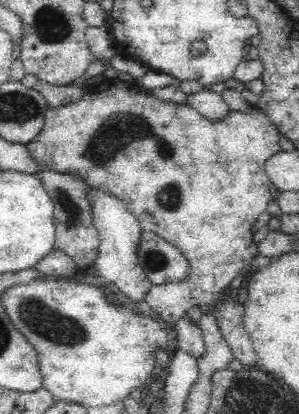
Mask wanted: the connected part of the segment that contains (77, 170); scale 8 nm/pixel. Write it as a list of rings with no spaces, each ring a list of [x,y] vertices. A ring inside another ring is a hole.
[[[117,77],[113,79],[106,78],[97,83],[97,85],[87,87],[86,93],[77,103],[56,108],[48,107],[45,112],[43,130],[31,143],[27,144],[27,148],[36,164],[44,164],[49,166],[49,169],[52,171],[82,178],[89,186],[92,185],[93,188],[99,188],[103,192],[122,200],[127,205],[127,210],[136,217],[137,221],[140,221],[143,230],[156,233],[159,237],[165,238],[187,258],[188,264],[191,265],[187,278],[175,283],[152,284],[143,297],[143,300],[151,306],[155,314],[166,323],[174,325],[175,321],[182,317],[193,305],[199,305],[203,309],[202,313],[209,311],[209,305],[213,305],[215,301],[223,299],[221,291],[228,285],[237,282],[242,269],[251,263],[254,256],[258,255],[257,244],[253,242],[251,235],[251,227],[259,219],[259,215],[263,215],[266,212],[269,202],[272,201],[271,191],[269,191],[272,181],[266,175],[264,166],[273,155],[281,152],[281,148],[278,145],[279,134],[278,128],[273,124],[271,118],[255,105],[245,111],[229,109],[227,115],[223,115],[217,121],[211,121],[187,103],[161,101],[152,93],[141,90],[136,83],[131,81],[125,82]]]

